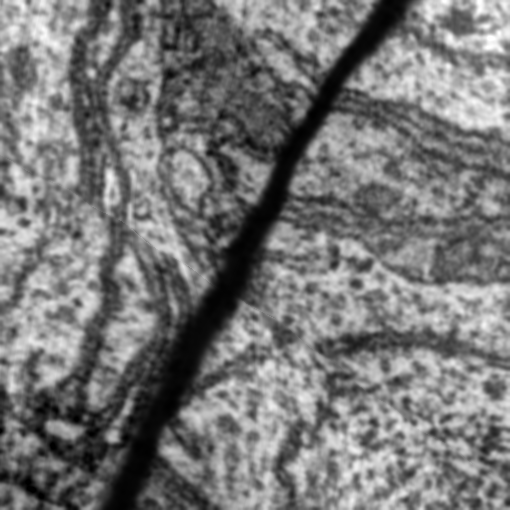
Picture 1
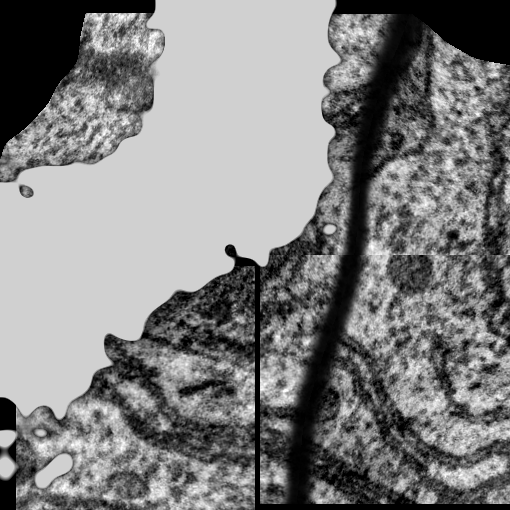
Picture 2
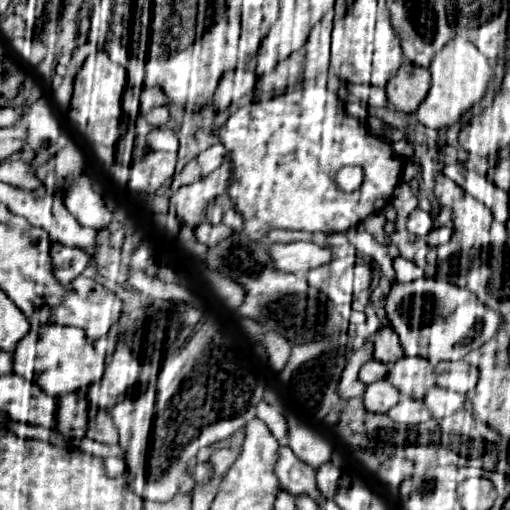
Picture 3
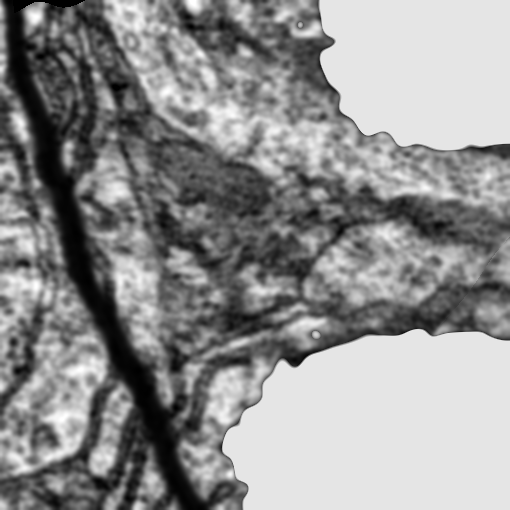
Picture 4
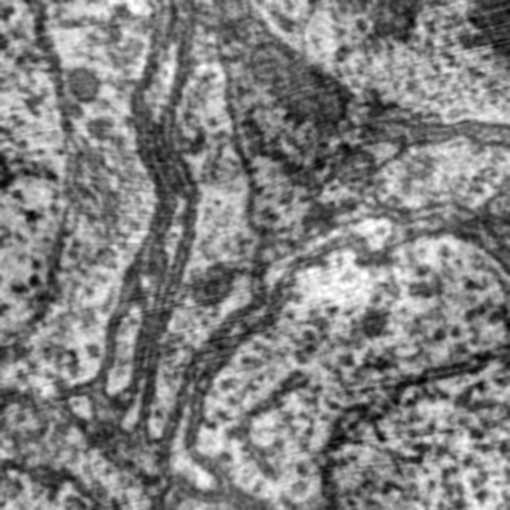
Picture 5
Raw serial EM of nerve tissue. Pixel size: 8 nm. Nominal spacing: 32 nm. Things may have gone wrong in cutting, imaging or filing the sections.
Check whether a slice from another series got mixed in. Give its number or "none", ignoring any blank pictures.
3

